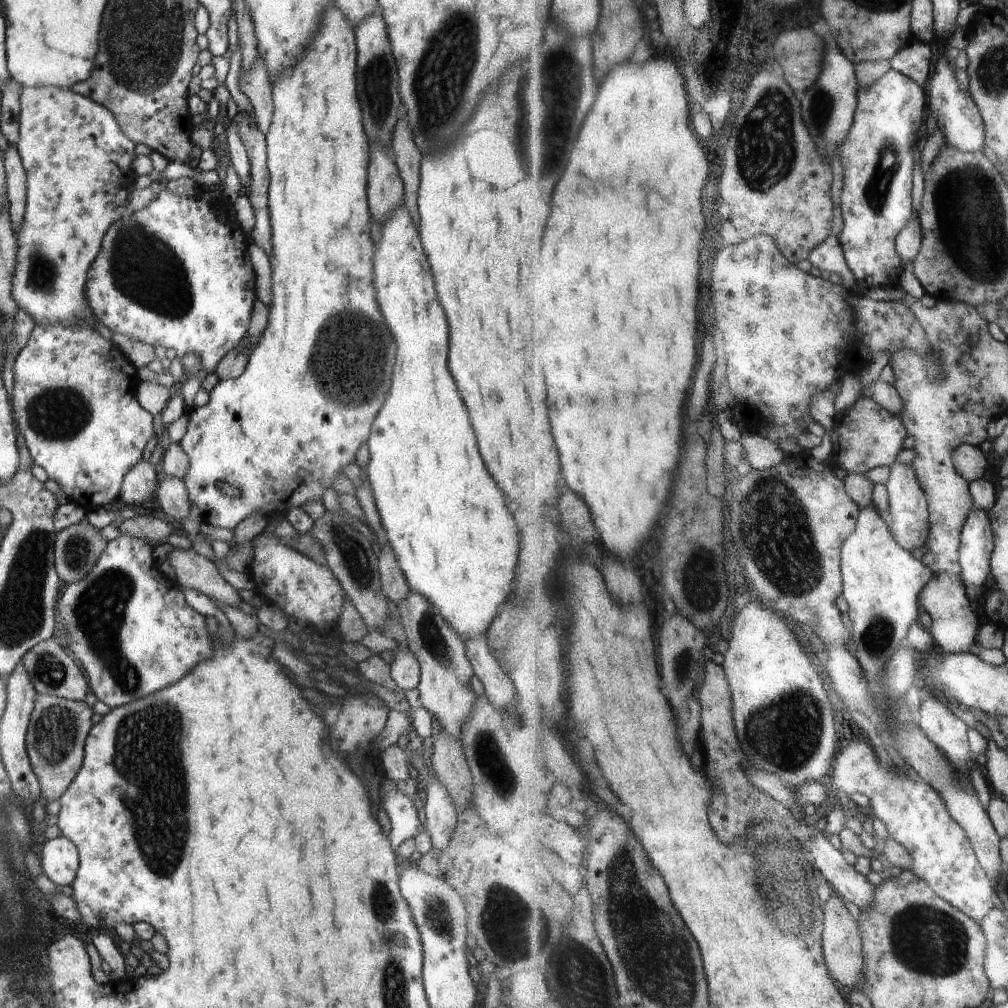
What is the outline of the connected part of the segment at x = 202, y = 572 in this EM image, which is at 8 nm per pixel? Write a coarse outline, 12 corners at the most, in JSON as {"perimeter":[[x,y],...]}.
{"perimeter":[[194,549],[167,557],[176,583],[210,598],[218,608],[243,601],[215,564]]}

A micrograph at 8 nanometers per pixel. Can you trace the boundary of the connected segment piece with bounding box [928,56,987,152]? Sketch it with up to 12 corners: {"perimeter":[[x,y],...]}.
{"perimeter":[[945,56],[928,86],[948,144],[986,147],[983,112]]}

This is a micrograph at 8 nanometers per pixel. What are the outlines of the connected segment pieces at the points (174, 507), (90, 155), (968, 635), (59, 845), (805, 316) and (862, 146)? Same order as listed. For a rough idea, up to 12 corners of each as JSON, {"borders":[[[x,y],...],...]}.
{"borders":[[[166,475],[155,501],[179,523],[190,515],[191,502],[183,480]],[[23,87],[12,298],[96,329],[86,274],[129,217],[136,143],[107,108]],[[936,572],[921,597],[936,646],[977,653],[980,618],[966,585]],[[46,840],[40,866],[54,884],[70,886],[79,868],[76,845]],[[760,234],[712,272],[728,384],[770,422],[838,382],[846,288]],[[926,90],[859,92],[840,237],[865,288],[901,284]]]}

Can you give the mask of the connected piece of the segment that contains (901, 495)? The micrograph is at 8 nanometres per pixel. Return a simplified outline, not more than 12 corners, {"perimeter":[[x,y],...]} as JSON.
{"perimeter":[[896,462],[889,521],[904,549],[929,542],[931,505],[912,464]]}

